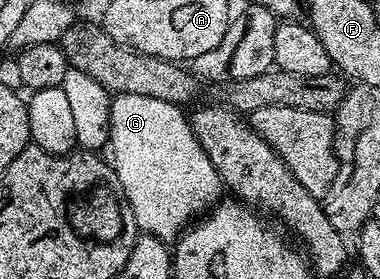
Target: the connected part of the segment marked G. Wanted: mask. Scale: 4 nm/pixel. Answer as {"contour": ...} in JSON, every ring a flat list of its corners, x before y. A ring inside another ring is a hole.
{"contour":[[123,94,114,96,109,107,111,162,138,230,174,242,199,211,212,208,222,198,221,178,178,104]]}

